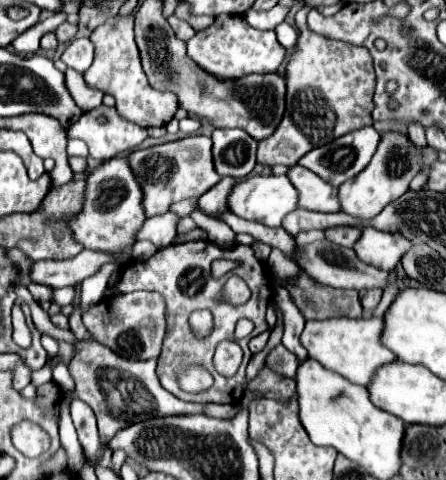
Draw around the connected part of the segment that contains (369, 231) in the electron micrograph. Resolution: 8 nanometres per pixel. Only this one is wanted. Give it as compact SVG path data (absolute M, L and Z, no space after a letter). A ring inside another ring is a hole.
M364 227L360 239L354 243L354 251L360 261L372 263L384 271L394 269L400 263L400 257L412 247L408 239L396 233L376 231L374 227Z

